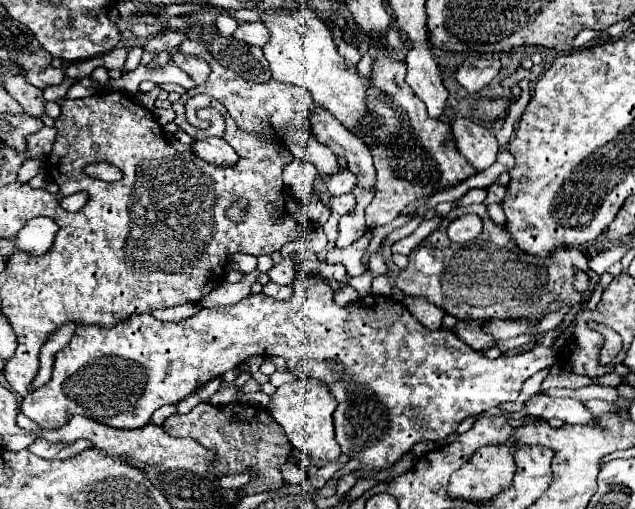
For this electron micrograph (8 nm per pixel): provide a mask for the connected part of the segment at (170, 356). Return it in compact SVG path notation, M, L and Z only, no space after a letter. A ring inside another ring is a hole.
M297 273L293 284L293 296L289 300L275 300L271 296L265 294L251 294L243 300L239 300L233 306L225 306L225 308L201 308L195 316L187 318L185 322L161 322L155 320L151 314L141 314L141 316L131 316L129 320L123 320L121 324L113 326L113 328L99 328L99 326L77 326L75 334L71 338L71 344L67 344L61 352L57 352L55 356L55 364L53 364L53 376L49 380L49 384L45 384L43 388L39 388L37 392L29 394L23 398L21 402L21 410L25 410L25 416L31 418L33 422L37 422L41 428L61 428L69 416L73 414L81 414L87 416L91 420L99 420L101 424L113 426L113 428L141 428L145 424L149 424L151 414L165 406L165 404L177 404L183 398L187 398L189 394L197 392L203 384L207 384L213 378L223 376L227 370L239 368L247 358L251 356L281 356L287 360L287 372L295 372L299 376L299 380L323 380L323 384L327 384L329 392L337 398L337 410L333 412L333 424L335 424L335 438L341 446L341 452L349 458L355 458L361 462L361 468L365 472L379 472L385 468L391 468L395 462L399 462L411 448L413 444L421 442L421 440L443 440L449 434L453 434L457 430L457 426L471 416L477 416L493 406L499 406L503 402L515 402L515 392L519 394L523 388L523 382L527 378L531 378L535 372L543 370L543 368L551 368L555 364L555 350L547 348L547 346L535 346L533 350L515 354L515 356L499 356L495 360L485 358L481 352L475 352L473 348L469 348L467 344L463 344L463 340L459 340L455 336L455 332L439 328L439 330L429 330L427 326L423 326L415 316L411 316L411 312L399 302L395 300L395 296L375 296L369 294L349 306L337 306L333 302L333 288L327 280L319 278L319 276L311 276L311 274Z

